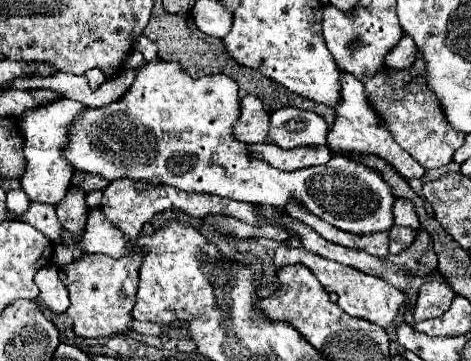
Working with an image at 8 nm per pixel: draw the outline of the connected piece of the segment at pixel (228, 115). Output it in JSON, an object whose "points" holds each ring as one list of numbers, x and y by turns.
{"points":[[155,57,137,69,137,77,131,89,119,101,99,109,89,107,81,115,81,119,71,129,71,141,65,149,65,157,67,161,71,161,75,171,95,173,105,177,107,181,129,177,137,181,139,189,145,189,149,183,171,185,183,191,215,193,219,197,245,203,267,203,277,209,283,209,289,197,297,197,313,215,347,233,369,235,389,231,393,227,395,197,393,193,389,193,389,185,381,181,379,173,373,173,373,169,365,169,365,165,357,165,357,161,349,161,349,157,345,155,333,155,325,165,315,165,293,173,273,169,261,159,249,157,249,145,233,137,233,125,237,123,237,117,237,83,231,77,217,73,193,79,187,77,177,61,161,61,161,57]]}

